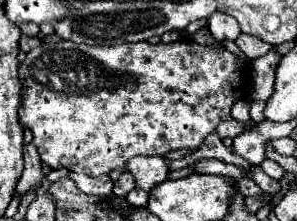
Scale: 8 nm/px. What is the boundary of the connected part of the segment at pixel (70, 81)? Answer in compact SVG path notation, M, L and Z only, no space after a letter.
M183 39L171 45L157 43L151 45L147 41L143 43L123 43L119 47L91 47L91 45L75 45L71 41L57 41L57 43L41 43L33 51L27 53L25 61L19 65L19 81L23 83L21 91L21 105L19 105L19 123L23 129L29 129L33 133L33 143L41 155L41 161L47 163L51 169L65 167L75 173L85 173L89 177L99 177L105 173L111 173L115 167L123 167L131 157L135 155L167 155L175 149L197 149L207 133L215 131L219 121L229 119L229 109L237 99L247 99L251 93L251 83L247 79L245 61L237 55L229 53L227 49L211 49L205 45L195 43L193 39Z

